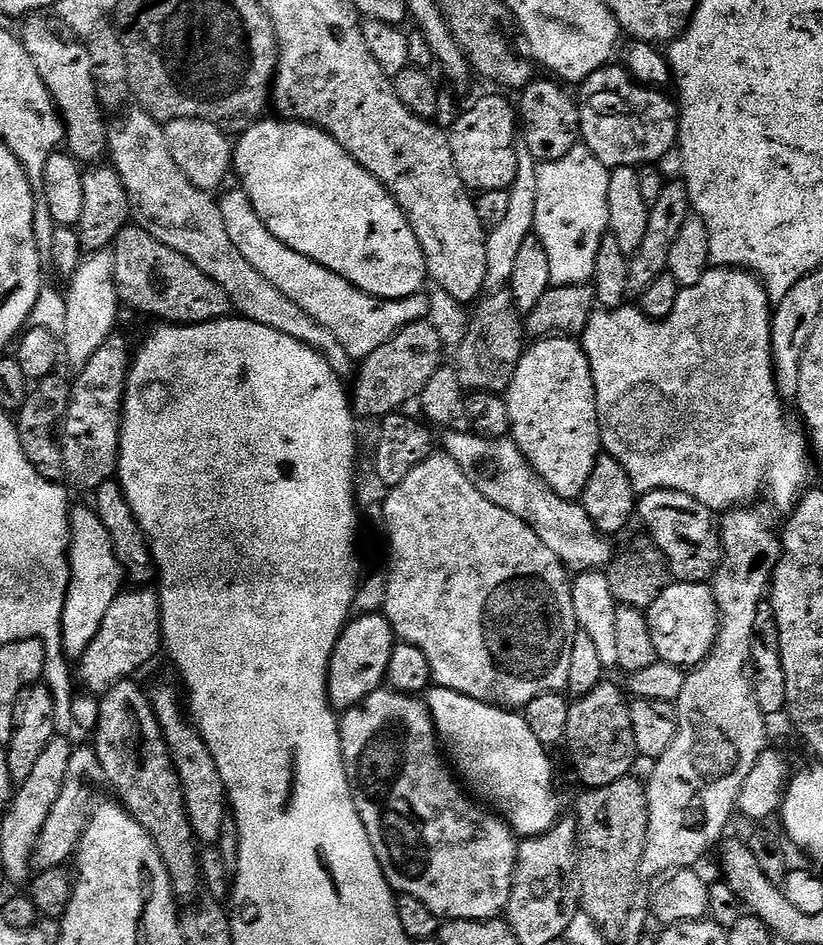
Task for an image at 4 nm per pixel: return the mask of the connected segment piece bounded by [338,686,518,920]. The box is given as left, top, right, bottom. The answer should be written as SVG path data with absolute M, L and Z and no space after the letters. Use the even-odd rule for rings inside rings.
M384 686L378 692L371 692L358 706L347 709L343 713L338 727L340 730L344 769L346 770L346 778L350 782L354 806L362 818L362 826L366 826L366 834L370 838L370 846L374 846L374 854L378 858L378 866L382 866L382 874L386 878L388 885L391 886L392 891L401 896L418 898L418 902L424 903L429 910L434 910L436 916L444 920L497 919L508 906L512 879L516 869L518 837L513 832L512 827L501 816L477 803L458 783L457 777L450 771L449 765L442 755L442 748L438 743L436 728L432 725L432 716L428 713L427 703L423 699L408 696L405 692L394 692L391 688Z

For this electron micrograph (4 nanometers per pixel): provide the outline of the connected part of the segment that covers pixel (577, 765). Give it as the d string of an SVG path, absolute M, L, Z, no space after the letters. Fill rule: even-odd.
M610 680L601 681L590 694L575 699L569 705L569 721L566 724L565 747L583 787L608 786L629 775L638 760L633 727L630 723L630 706L623 689Z

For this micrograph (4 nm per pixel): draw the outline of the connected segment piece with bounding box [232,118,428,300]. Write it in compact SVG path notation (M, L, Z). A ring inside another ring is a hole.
M261 118L244 132L239 133L232 153L235 179L236 176L240 179L239 187L250 198L250 202L254 206L258 218L262 218L266 230L270 230L270 234L274 234L274 238L278 238L278 242L286 242L286 246L290 246L290 250L298 250L298 254L306 254L306 258L318 262L318 266L326 266L326 270L334 270L334 274L346 278L346 282L358 286L358 290L371 296L377 296L383 300L401 300L421 291L425 287L423 284L426 284L428 274L424 265L422 246L418 246L418 238L414 238L414 230L410 226L406 214L402 214L398 202L384 189L382 182L378 182L378 178L371 176L362 166L358 166L358 162L354 162L354 158L350 158L350 154L346 154L346 150L342 150L342 146L338 146L338 142L334 142L334 138L330 138L330 134L326 134L321 128L315 128L313 124L303 124L300 120L268 119Z

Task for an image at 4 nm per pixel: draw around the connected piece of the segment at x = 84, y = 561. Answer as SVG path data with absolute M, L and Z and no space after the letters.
M76 505L69 513L69 564L71 582L68 584L66 602L63 606L63 648L70 660L79 660L90 642L98 634L98 628L114 598L120 595L125 574L114 554L113 540L102 525L93 507Z

